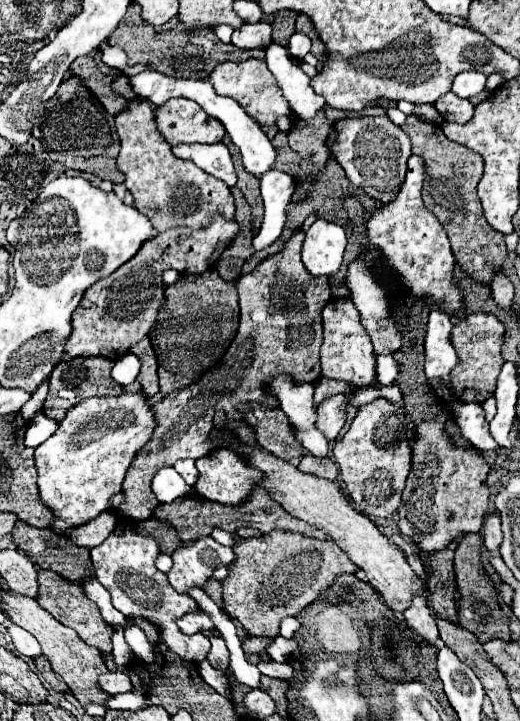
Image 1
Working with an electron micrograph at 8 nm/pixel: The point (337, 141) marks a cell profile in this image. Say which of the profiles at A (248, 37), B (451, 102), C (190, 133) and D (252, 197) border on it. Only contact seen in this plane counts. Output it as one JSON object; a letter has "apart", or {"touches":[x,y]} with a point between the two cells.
{"A":"apart","B":"apart","C":"apart","D":"apart"}

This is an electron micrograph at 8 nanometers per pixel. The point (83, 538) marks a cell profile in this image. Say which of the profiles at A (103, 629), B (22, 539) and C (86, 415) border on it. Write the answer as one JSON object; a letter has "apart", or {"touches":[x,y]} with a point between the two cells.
{"A":"apart","B":{"touches":[74,542]},"C":{"touches":[85,522]}}

